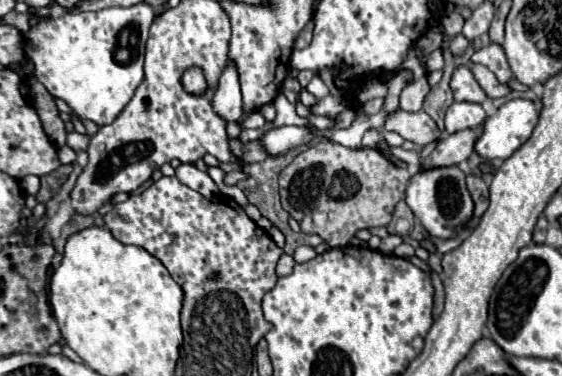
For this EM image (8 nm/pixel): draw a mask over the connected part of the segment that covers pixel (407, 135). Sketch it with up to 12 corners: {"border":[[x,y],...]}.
{"border":[[397,109],[383,129],[417,145],[441,137],[425,111]]}

